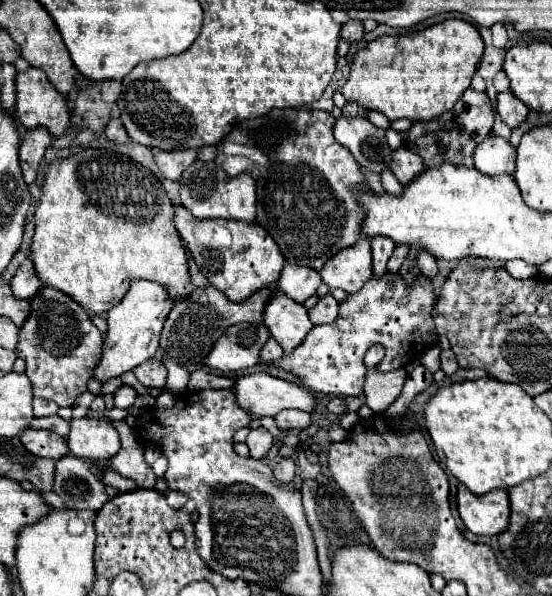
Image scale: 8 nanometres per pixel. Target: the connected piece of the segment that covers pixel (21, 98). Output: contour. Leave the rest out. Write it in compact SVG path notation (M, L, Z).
M30 67L28 71L16 75L16 115L26 129L46 127L54 137L60 137L70 127L72 113L68 109L66 97L50 85L46 73L42 69Z

